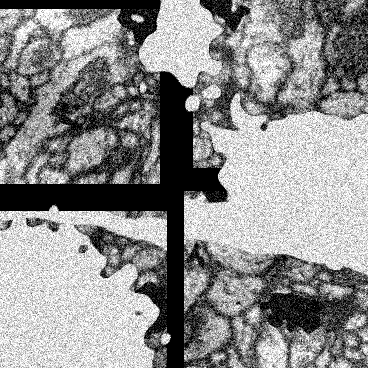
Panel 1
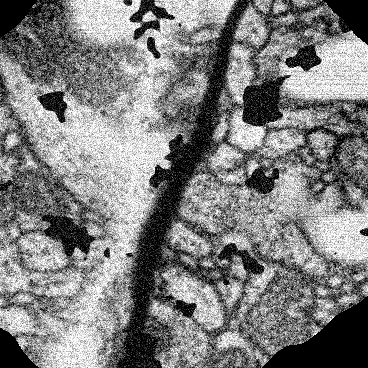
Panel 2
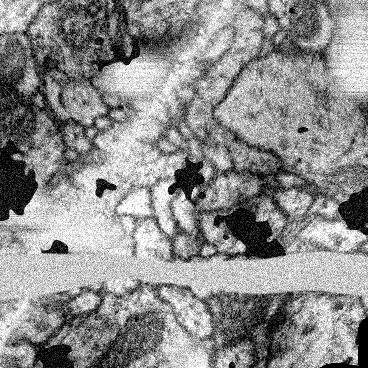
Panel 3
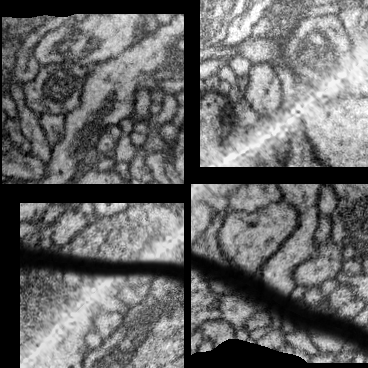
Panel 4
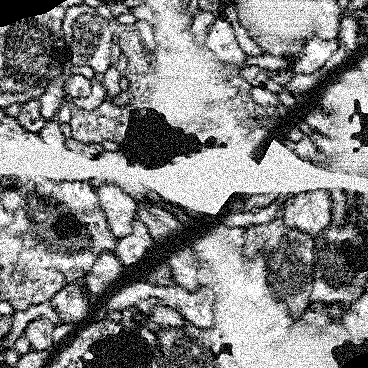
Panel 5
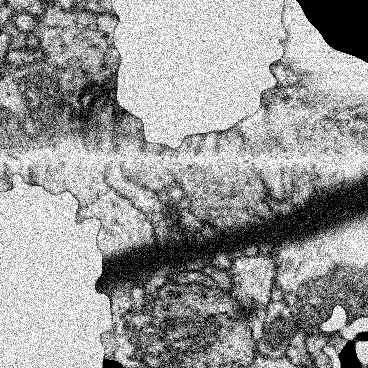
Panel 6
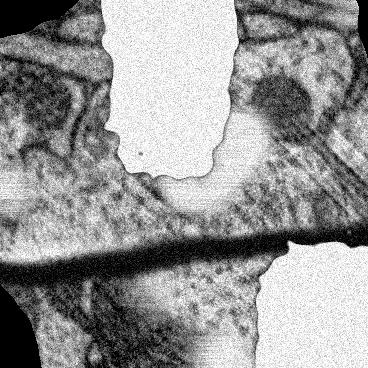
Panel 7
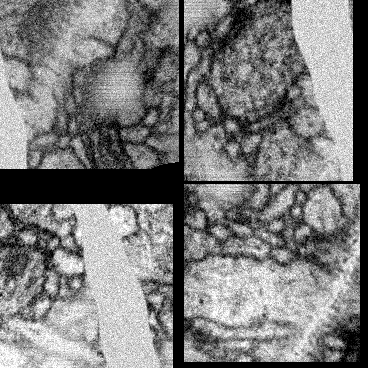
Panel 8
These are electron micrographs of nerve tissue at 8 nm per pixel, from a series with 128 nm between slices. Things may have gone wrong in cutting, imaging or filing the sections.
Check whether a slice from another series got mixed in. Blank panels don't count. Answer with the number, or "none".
7

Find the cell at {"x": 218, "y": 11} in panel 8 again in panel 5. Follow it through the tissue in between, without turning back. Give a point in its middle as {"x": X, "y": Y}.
{"x": 202, "y": 22}

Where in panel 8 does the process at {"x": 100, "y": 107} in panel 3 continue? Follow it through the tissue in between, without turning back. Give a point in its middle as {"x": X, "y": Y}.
{"x": 8, "y": 359}

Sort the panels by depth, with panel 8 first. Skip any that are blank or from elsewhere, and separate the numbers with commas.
8, 6, 3, 2, 5, 4, 1

